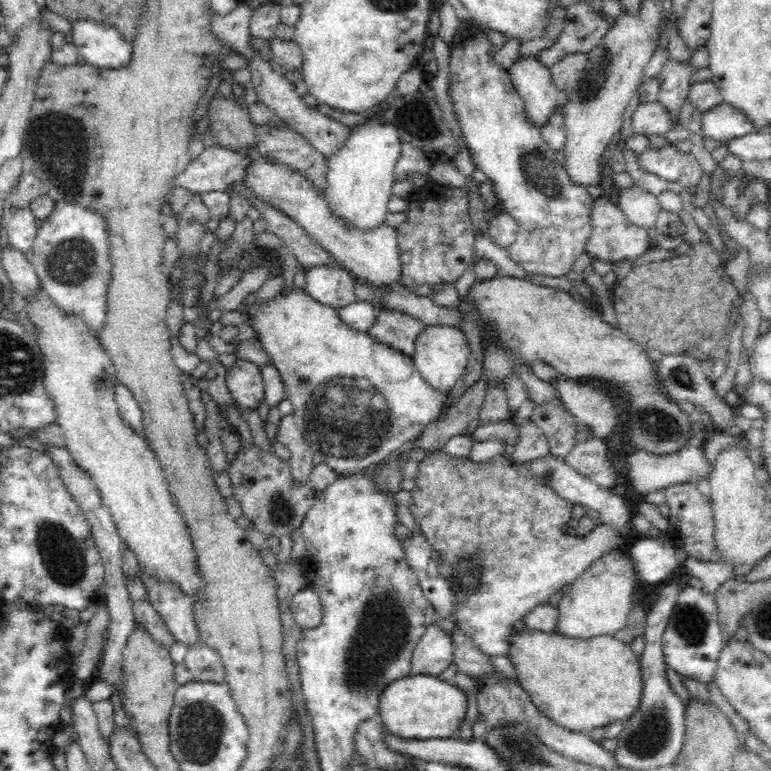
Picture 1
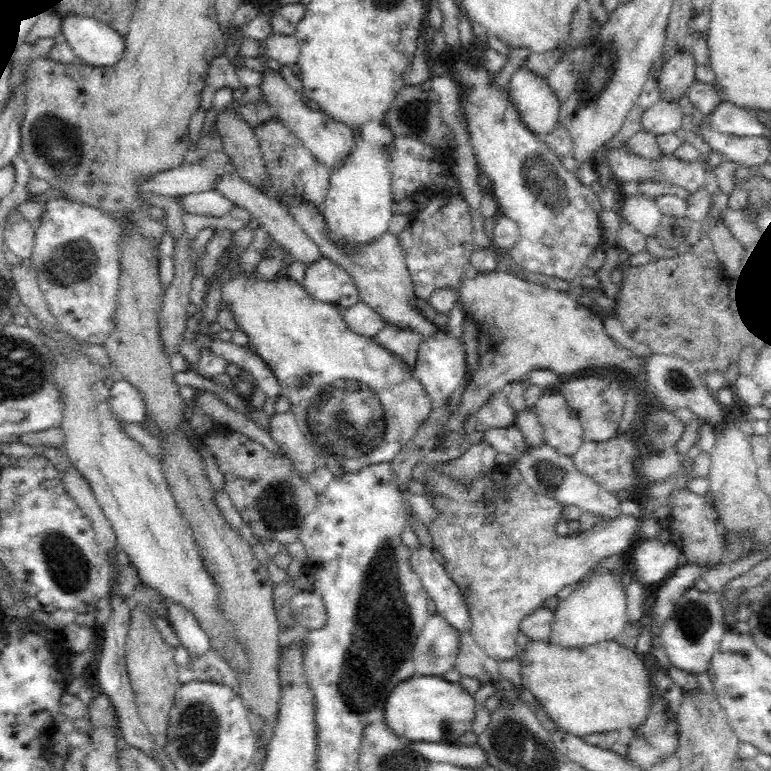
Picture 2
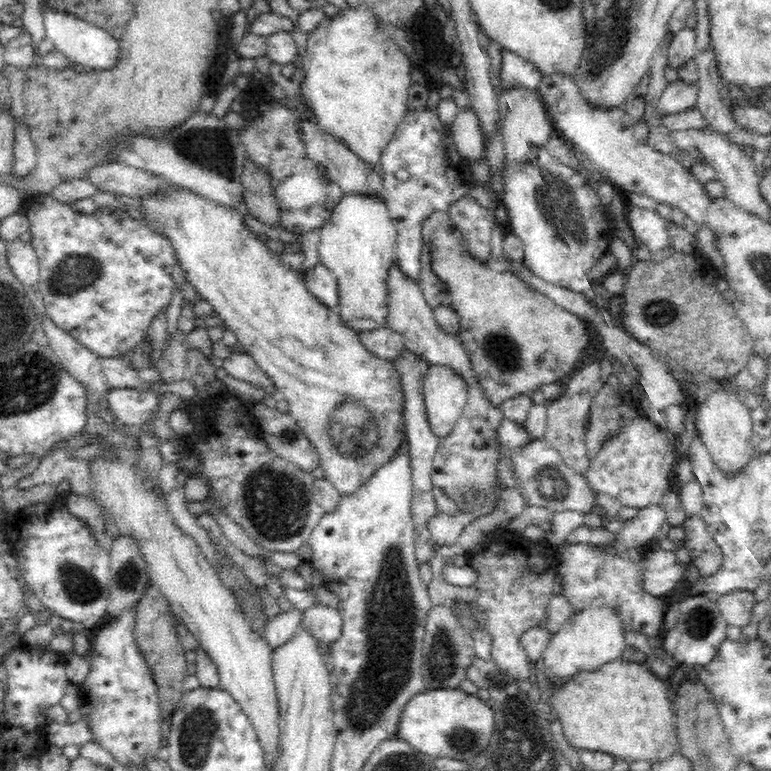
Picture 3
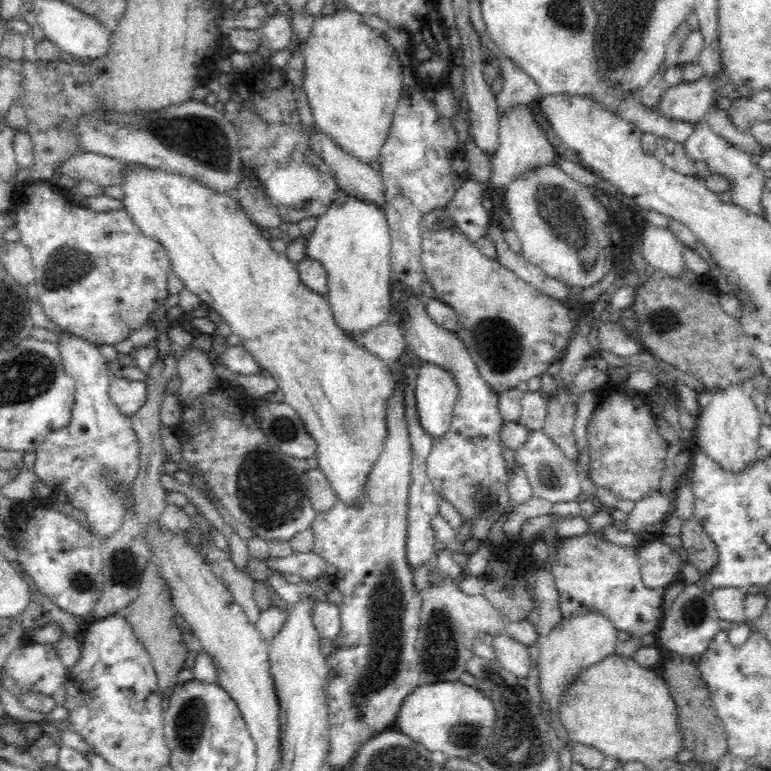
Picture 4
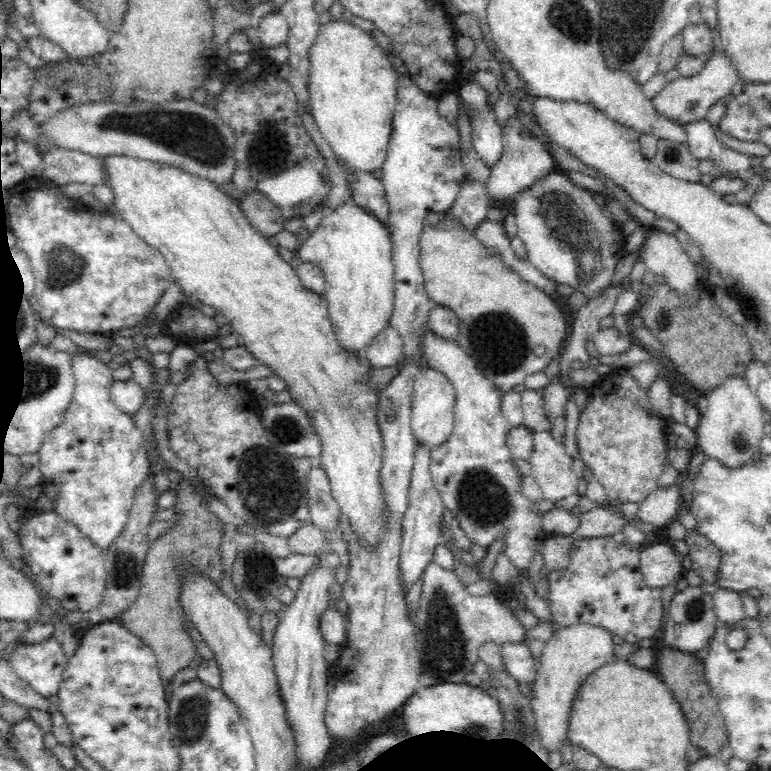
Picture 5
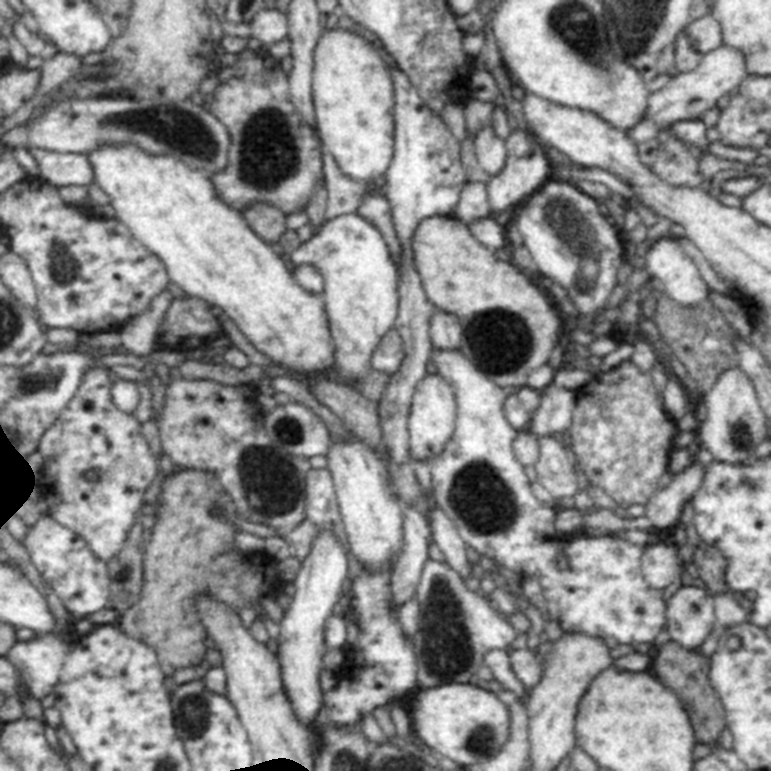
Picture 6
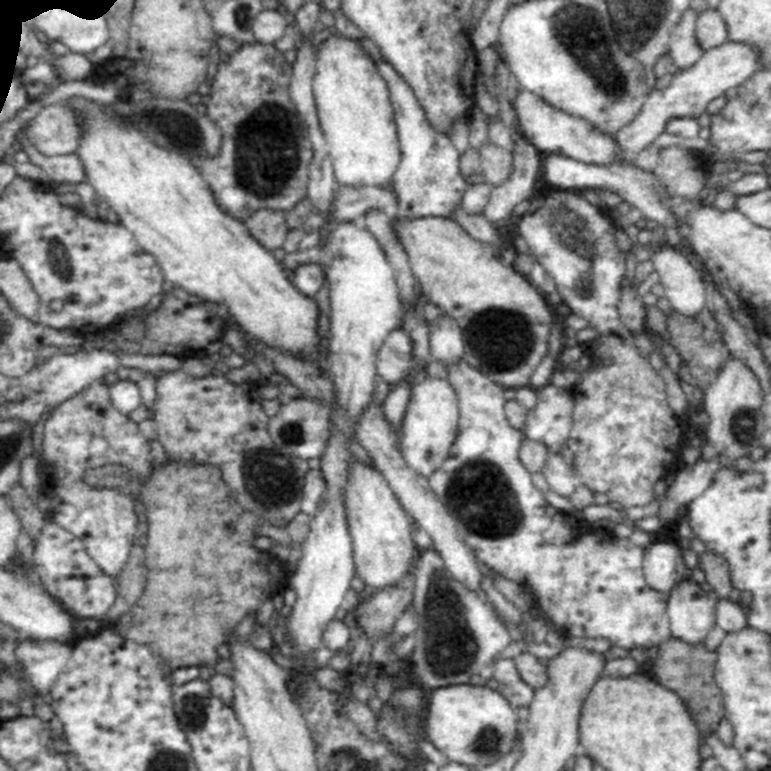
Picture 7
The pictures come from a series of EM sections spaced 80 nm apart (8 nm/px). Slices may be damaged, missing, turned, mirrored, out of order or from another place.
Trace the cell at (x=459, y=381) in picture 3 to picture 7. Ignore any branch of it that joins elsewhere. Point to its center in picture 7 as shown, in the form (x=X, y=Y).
(x=430, y=425)

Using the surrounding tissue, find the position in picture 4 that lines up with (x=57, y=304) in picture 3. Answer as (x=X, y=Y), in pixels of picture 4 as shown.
(x=52, y=296)

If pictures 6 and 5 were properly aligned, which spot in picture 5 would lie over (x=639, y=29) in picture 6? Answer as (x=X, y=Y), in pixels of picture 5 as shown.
(x=639, y=29)

